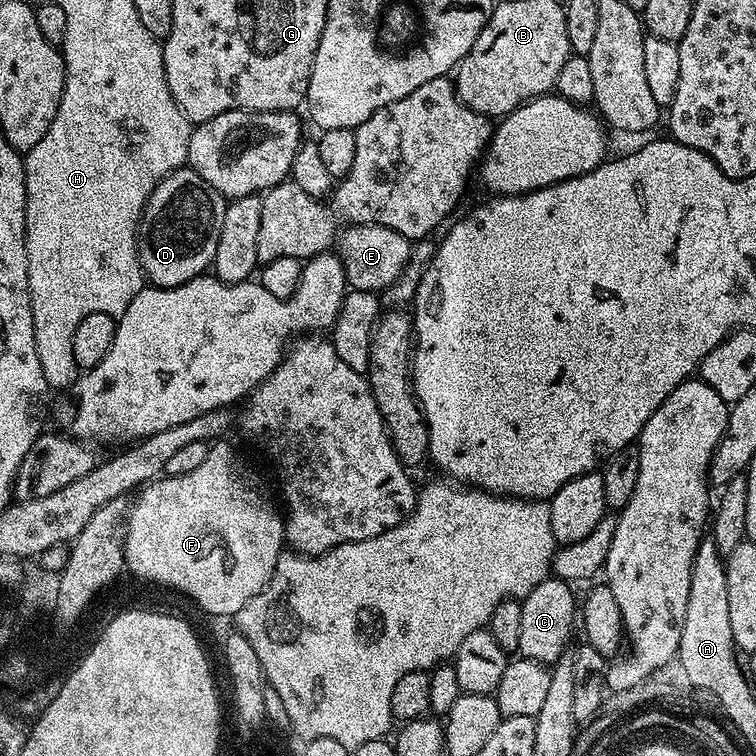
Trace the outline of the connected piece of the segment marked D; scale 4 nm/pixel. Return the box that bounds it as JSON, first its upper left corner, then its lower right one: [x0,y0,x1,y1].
[136,166,225,286]

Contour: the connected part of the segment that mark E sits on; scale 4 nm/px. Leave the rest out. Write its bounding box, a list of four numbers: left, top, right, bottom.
[334,224,413,294]

